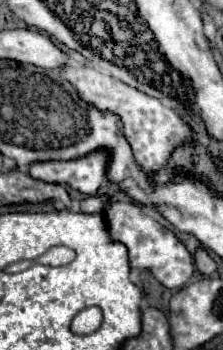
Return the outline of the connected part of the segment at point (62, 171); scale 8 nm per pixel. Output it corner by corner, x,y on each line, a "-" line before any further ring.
95,151
79,161
47,161
29,167
29,175
39,181
59,183
77,189
85,195
95,195
101,185
105,185
105,165
107,153

